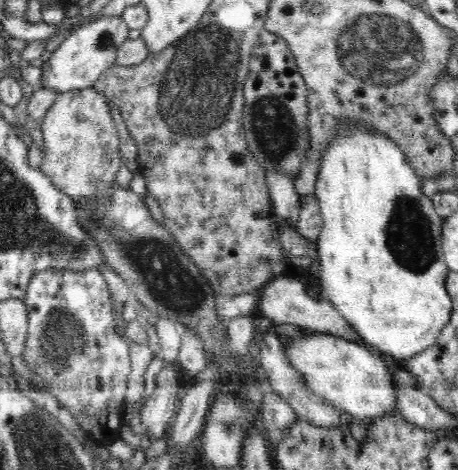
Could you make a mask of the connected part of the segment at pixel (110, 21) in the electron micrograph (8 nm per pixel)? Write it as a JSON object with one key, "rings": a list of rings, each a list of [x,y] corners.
{"rings":[[[122,16],[97,17],[91,22],[85,22],[79,30],[74,30],[72,35],[57,46],[49,60],[43,63],[41,87],[58,95],[93,87],[101,74],[115,64],[117,50],[128,40],[129,32],[130,28],[124,23]]]}

